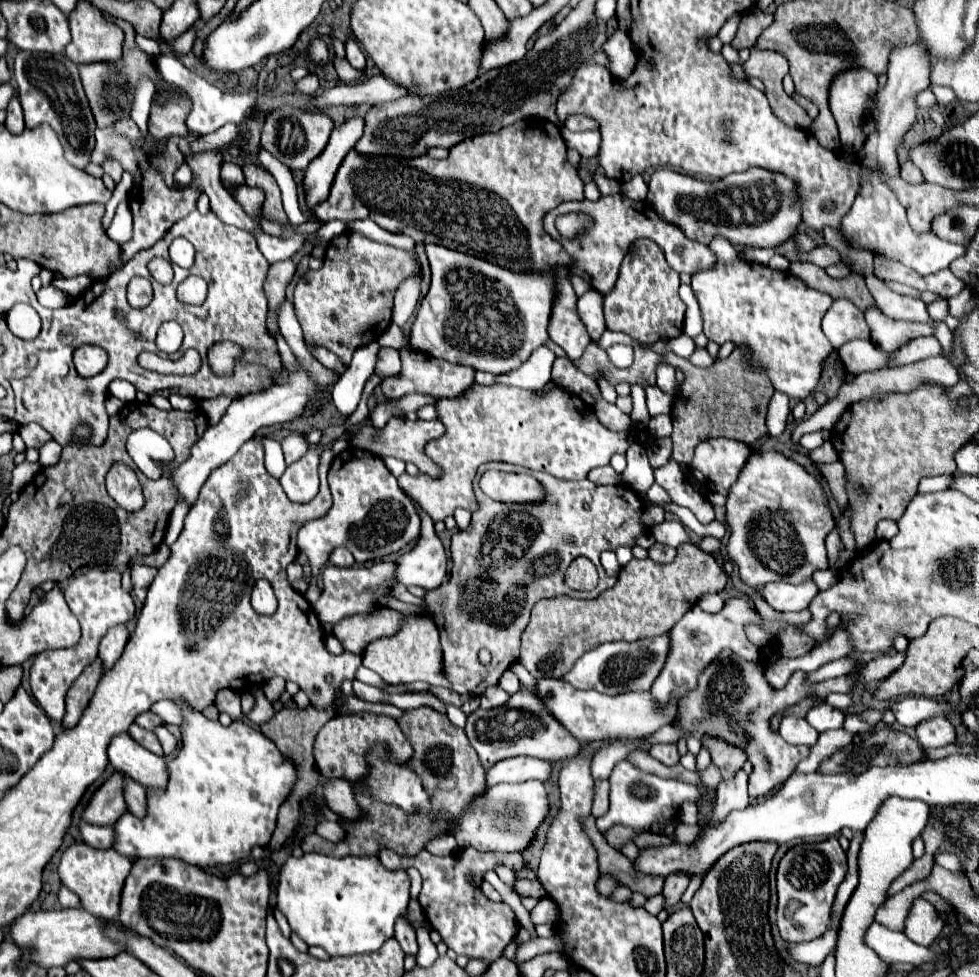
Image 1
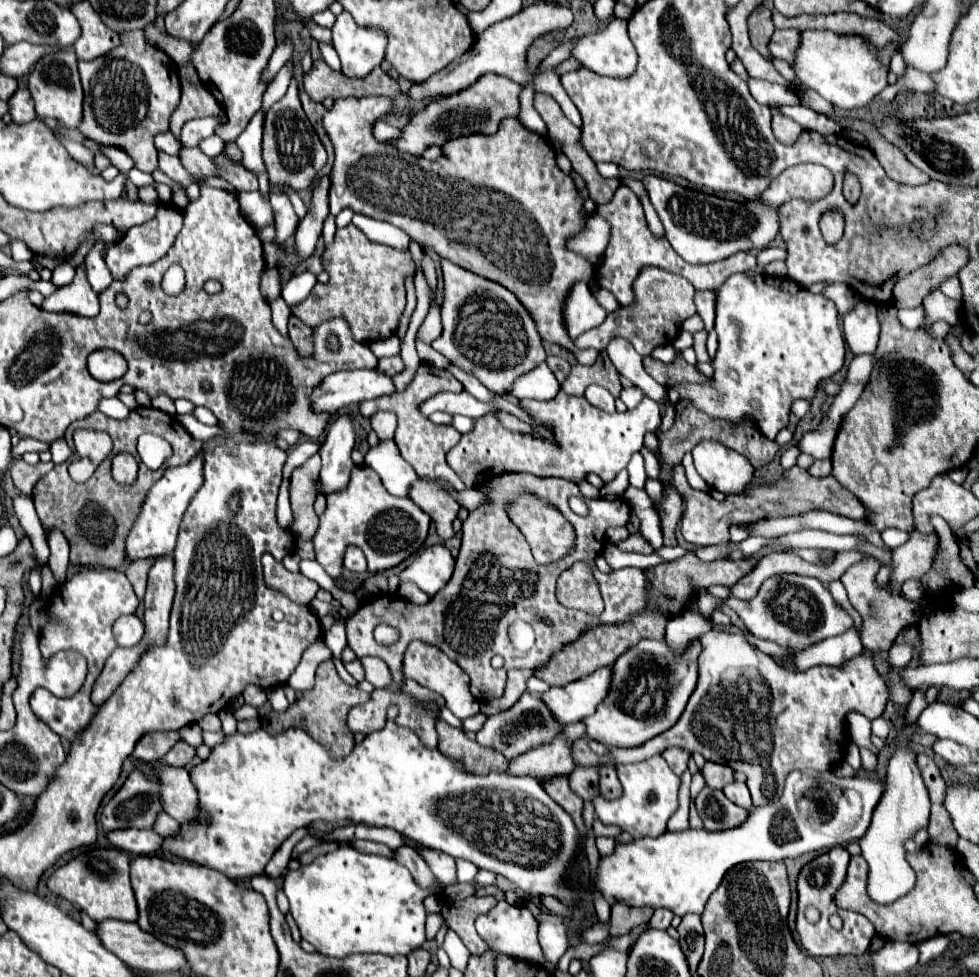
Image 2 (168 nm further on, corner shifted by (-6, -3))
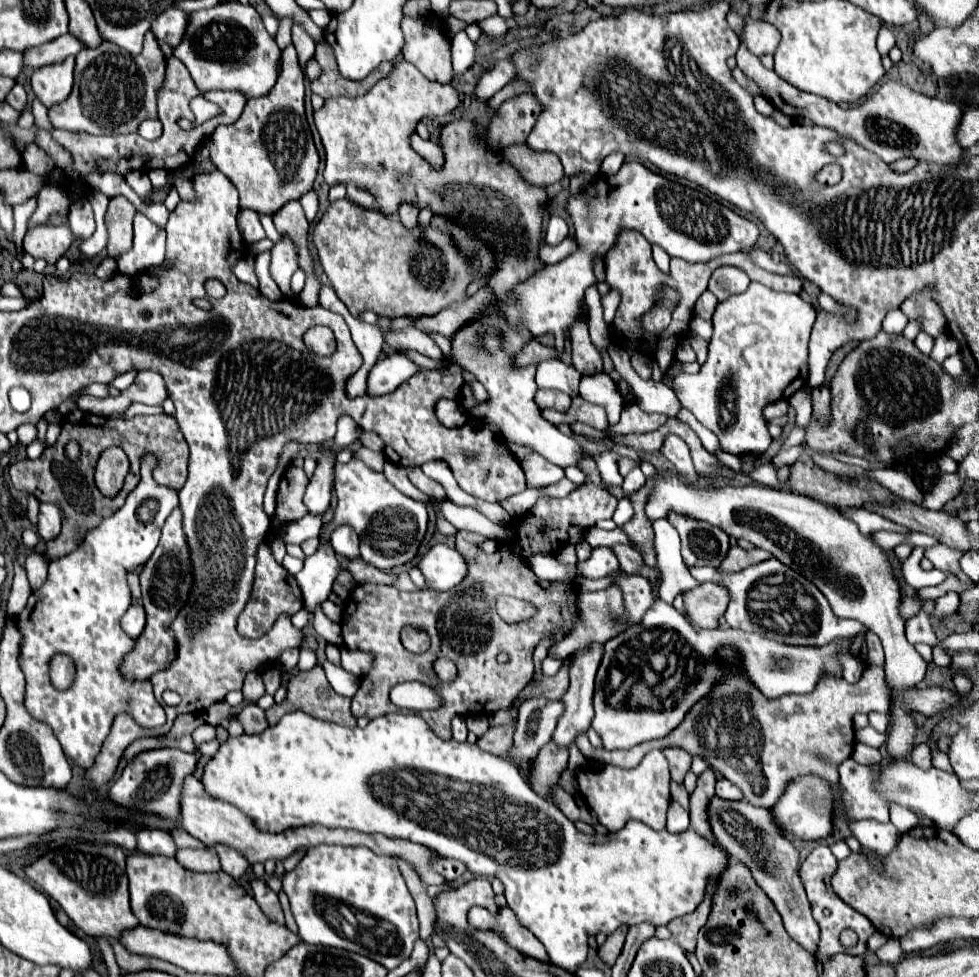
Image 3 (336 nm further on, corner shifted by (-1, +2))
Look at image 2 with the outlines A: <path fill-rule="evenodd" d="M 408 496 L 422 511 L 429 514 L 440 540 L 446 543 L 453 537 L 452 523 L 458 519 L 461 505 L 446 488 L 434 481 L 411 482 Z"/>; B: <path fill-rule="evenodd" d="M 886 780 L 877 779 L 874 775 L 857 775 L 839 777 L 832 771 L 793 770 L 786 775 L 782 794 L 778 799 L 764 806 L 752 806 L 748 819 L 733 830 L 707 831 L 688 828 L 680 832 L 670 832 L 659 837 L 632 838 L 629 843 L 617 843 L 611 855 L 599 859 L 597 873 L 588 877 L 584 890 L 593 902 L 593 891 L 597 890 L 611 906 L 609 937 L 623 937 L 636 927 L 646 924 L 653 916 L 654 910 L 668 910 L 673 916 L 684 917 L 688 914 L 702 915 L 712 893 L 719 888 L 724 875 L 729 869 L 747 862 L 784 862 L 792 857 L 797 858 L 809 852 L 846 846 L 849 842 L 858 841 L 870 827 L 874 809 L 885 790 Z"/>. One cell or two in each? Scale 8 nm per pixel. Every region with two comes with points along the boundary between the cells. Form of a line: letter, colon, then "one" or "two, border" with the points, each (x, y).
A: one
B: two, border (612, 908), (618, 901), (627, 906), (650, 906), (654, 909)

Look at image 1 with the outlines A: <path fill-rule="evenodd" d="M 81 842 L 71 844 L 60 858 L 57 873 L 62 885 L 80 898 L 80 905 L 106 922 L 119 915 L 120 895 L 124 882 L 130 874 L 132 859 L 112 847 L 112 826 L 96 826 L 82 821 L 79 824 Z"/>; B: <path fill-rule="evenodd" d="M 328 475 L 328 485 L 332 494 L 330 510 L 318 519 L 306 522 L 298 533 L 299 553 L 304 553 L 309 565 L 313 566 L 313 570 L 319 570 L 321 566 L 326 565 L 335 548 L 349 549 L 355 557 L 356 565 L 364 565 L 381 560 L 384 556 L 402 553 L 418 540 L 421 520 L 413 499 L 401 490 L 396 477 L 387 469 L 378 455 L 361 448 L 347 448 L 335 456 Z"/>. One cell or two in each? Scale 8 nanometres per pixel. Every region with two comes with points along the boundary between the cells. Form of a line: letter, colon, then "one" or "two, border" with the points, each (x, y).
A: two, border (81, 842), (95, 848), (111, 847)
B: one

